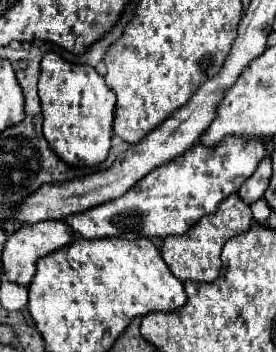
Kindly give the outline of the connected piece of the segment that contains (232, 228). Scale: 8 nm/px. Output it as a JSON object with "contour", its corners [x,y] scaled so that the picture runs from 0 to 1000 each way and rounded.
{"contour":[[[851,545],[837,557],[822,557],[786,602],[772,608],[743,608],[714,636],[699,636],[663,670],[605,670],[591,676],[591,739],[605,744],[605,756],[620,761],[620,773],[649,790],[649,795],[714,795],[714,801],[772,801],[793,784],[801,767],[801,705],[808,693],[851,670],[888,659],[917,631],[917,608],[902,580]]]}

